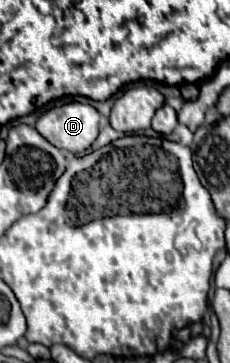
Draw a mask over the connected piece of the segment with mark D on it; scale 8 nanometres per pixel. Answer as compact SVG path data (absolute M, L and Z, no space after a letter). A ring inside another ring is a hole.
M65 103L45 111L37 119L37 131L57 149L69 153L87 151L99 135L101 115L87 103Z

